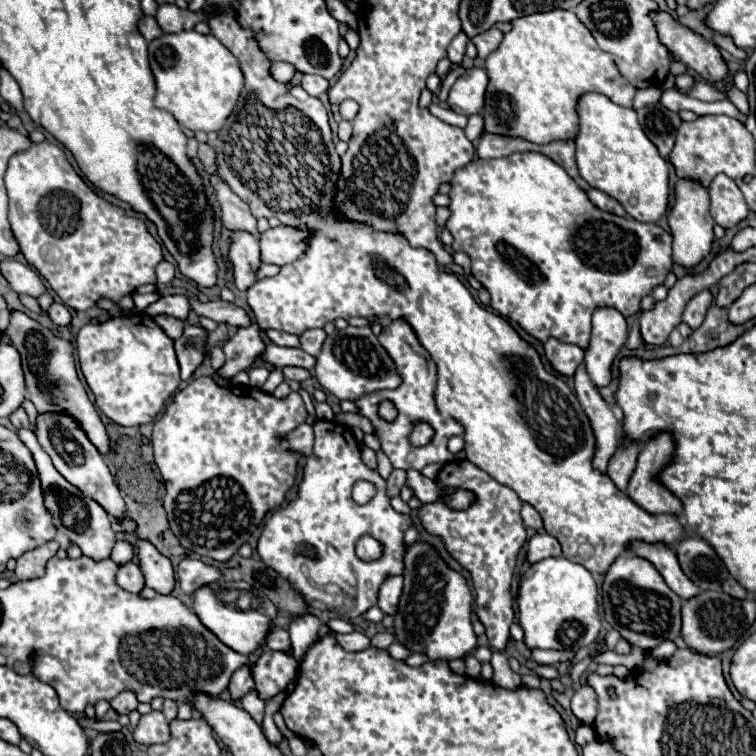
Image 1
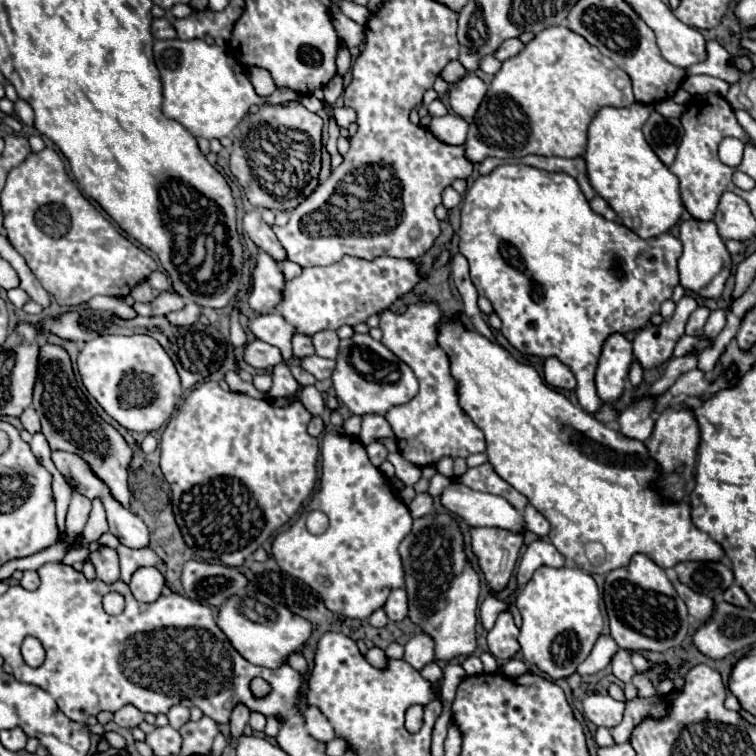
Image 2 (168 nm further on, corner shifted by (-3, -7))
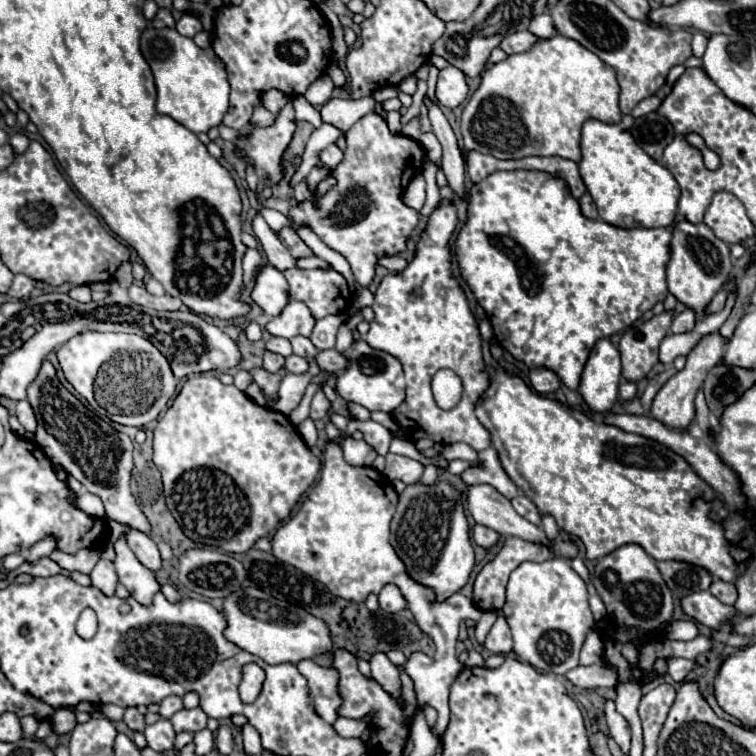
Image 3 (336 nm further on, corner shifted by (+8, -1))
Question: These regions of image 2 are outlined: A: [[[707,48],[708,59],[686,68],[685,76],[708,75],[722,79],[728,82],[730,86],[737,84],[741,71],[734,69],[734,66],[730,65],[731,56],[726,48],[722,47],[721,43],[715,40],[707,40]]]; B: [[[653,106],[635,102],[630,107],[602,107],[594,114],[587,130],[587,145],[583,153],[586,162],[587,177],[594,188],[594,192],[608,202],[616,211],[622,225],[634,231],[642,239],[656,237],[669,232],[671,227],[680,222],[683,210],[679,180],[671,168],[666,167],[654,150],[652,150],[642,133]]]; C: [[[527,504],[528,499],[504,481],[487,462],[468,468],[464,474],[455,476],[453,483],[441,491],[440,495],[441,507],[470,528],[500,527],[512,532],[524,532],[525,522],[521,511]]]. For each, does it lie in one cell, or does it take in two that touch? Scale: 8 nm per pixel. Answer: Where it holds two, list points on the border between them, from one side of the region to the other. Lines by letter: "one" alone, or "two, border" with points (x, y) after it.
A: one
B: one
C: two, border (453, 482), (463, 483), (475, 490), (487, 491), (503, 496), (520, 511)

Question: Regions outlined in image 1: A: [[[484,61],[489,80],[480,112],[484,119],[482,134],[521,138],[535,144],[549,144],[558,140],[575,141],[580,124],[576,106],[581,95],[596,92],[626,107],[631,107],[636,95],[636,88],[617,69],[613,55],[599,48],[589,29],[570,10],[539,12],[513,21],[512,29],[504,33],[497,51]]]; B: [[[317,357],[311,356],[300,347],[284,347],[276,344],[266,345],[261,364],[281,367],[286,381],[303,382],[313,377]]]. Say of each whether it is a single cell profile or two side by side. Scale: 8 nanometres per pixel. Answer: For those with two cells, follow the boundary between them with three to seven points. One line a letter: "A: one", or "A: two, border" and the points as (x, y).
A: one
B: two, border (282, 369), (285, 365), (294, 365), (305, 367), (312, 372)

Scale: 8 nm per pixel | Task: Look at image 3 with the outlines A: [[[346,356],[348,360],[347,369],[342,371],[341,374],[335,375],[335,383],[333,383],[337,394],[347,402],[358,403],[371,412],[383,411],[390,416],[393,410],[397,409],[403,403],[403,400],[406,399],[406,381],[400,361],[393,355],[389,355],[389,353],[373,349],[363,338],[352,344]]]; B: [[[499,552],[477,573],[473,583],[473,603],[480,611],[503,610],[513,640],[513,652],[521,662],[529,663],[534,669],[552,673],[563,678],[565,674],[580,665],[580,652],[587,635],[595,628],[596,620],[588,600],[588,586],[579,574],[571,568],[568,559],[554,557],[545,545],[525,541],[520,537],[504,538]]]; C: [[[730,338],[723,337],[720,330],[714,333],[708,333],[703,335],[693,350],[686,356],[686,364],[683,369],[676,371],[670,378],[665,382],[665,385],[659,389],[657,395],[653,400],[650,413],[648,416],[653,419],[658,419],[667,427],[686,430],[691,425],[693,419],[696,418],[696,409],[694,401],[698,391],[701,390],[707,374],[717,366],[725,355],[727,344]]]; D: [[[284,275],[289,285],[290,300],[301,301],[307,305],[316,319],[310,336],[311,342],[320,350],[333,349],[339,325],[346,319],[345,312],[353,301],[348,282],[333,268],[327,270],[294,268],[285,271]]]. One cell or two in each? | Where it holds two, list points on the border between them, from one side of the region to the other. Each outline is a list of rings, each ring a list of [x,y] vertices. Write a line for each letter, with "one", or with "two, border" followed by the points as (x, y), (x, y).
A: one
B: two, border (553, 556), (541, 561), (523, 561), (509, 574), (505, 585), (505, 600), (502, 608)
C: one
D: two, border (344, 314), (329, 314), (316, 320)

